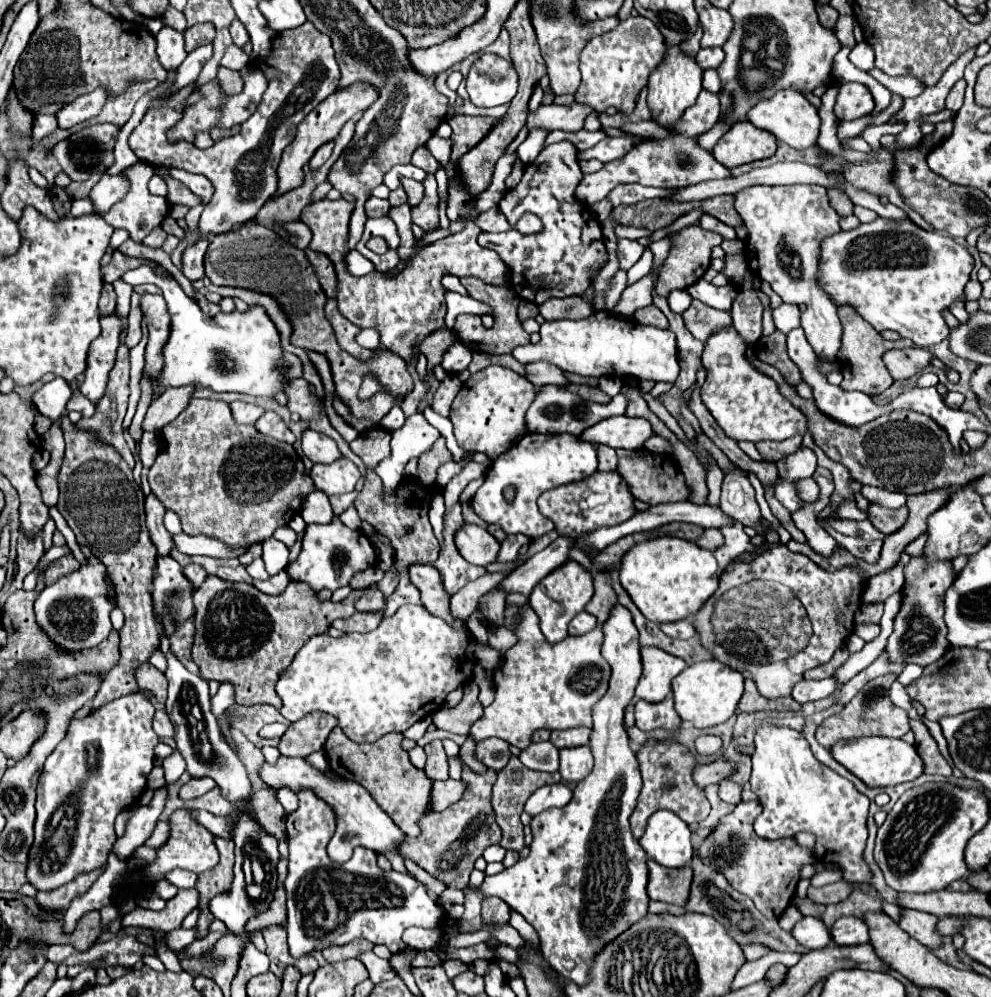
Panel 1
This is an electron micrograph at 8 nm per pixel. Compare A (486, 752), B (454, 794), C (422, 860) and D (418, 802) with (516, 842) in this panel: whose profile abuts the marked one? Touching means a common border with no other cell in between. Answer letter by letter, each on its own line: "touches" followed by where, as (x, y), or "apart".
A: touches (506, 764)
B: apart
C: touches (493, 809)
D: apart

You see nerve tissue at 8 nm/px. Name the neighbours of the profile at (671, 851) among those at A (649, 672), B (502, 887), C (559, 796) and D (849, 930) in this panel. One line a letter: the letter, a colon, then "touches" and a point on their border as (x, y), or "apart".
A: apart
B: touches (643, 849)
C: apart
D: apart

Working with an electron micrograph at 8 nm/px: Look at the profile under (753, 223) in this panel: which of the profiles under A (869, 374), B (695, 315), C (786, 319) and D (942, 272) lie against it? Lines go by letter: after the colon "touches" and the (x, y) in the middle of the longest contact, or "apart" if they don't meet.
A: touches (841, 335)
B: apart
C: touches (790, 303)
D: touches (816, 271)

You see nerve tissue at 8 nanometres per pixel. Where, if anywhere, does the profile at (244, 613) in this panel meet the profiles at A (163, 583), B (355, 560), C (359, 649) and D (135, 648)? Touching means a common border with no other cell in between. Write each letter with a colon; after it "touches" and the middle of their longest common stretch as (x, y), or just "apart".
A: touches (193, 602)
B: touches (305, 582)
C: touches (287, 666)
D: apart

